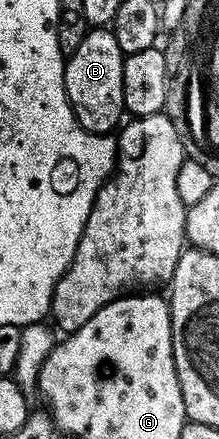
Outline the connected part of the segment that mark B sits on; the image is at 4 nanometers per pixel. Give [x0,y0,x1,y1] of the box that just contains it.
[64,26,126,133]

